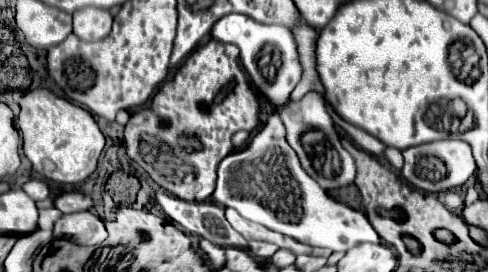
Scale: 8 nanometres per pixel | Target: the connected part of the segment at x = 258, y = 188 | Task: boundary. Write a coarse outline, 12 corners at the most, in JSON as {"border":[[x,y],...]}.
{"border":[[273,113],[213,199],[313,247],[381,243],[331,199]]}

